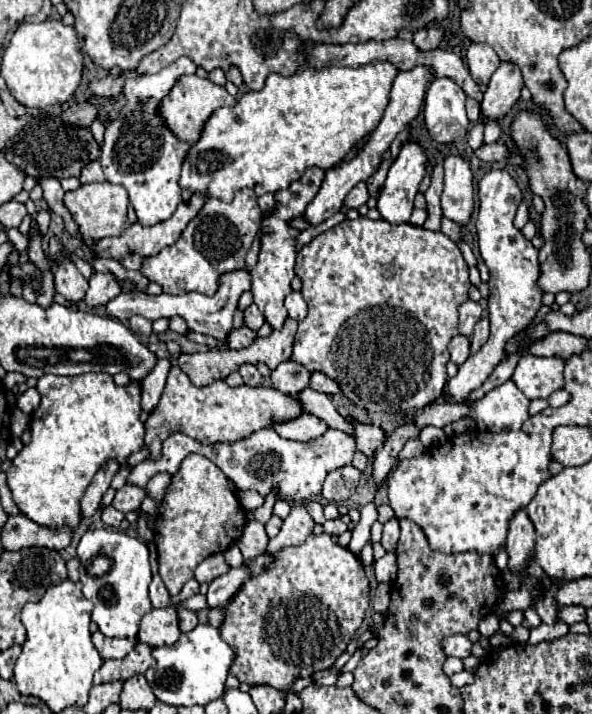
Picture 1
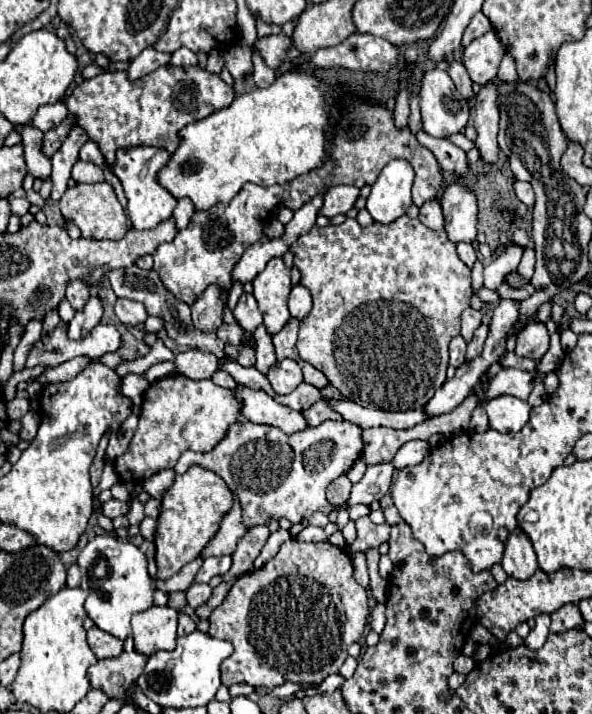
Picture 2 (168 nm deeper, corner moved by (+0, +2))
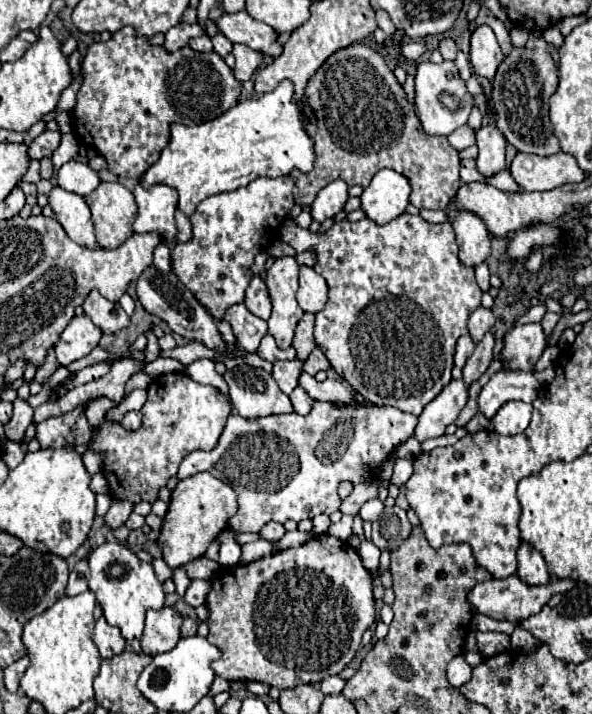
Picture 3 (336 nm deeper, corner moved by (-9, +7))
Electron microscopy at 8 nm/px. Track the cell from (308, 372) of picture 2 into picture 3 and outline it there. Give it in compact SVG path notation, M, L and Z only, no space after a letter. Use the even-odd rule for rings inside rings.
M315 347L313 353L307 357L303 371L309 373L309 375L315 375L315 373L319 373L319 371L329 371L329 369L331 369L331 365L329 365L327 357L323 355L323 351L321 351L319 347Z

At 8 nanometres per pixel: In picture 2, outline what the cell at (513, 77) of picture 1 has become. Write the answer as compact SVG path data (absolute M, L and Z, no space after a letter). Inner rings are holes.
M486 84L480 88L478 98L476 98L476 114L474 114L474 126L476 126L476 140L474 148L480 152L480 158L484 164L494 164L498 160L498 120L500 120L500 110L496 104L498 96L498 86L496 84Z

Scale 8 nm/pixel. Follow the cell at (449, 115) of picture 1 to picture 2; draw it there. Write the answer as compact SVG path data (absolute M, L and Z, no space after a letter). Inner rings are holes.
M432 68L424 72L420 80L420 114L424 132L434 138L464 130L470 110L446 70Z

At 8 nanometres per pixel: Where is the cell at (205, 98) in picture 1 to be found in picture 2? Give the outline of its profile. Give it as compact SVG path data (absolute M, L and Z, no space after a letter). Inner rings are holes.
M162 66L152 74L146 74L138 80L128 80L126 72L102 72L90 80L84 80L74 88L70 98L66 100L68 114L74 116L74 122L88 134L92 142L98 144L100 152L104 154L106 166L116 162L116 150L130 150L136 146L156 146L164 148L170 154L178 148L178 130L184 126L198 122L216 110L228 108L234 100L234 90L228 86L218 74L212 74L200 66L192 66L192 70L180 70L176 66Z

